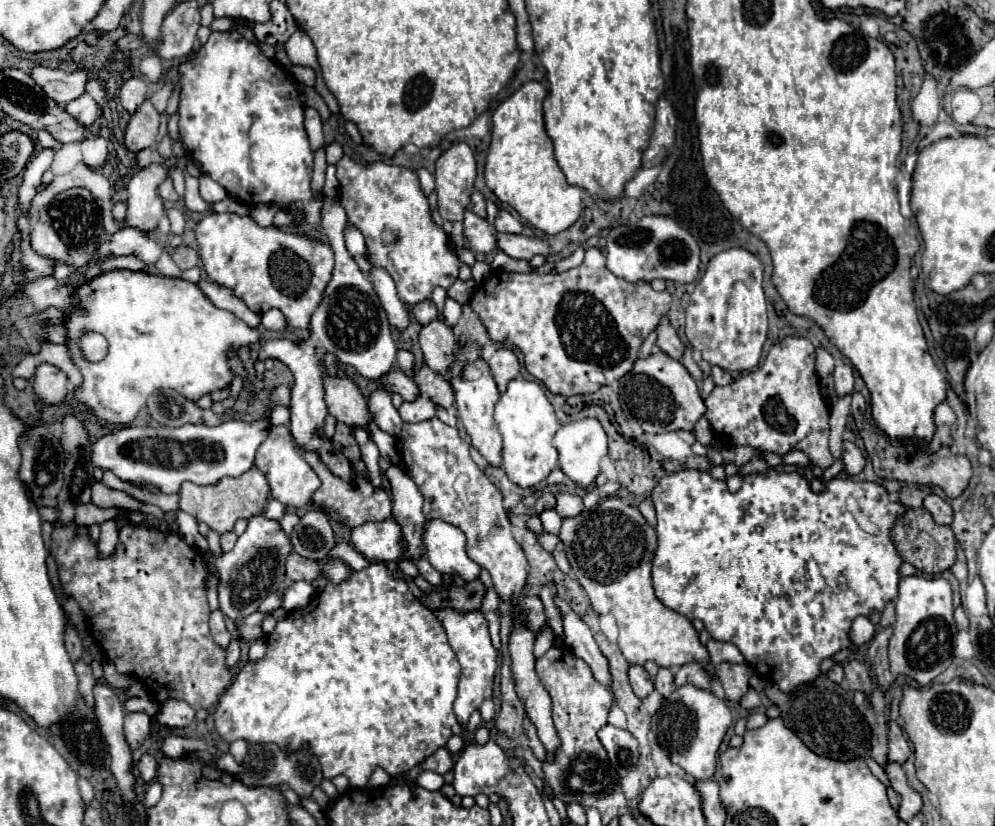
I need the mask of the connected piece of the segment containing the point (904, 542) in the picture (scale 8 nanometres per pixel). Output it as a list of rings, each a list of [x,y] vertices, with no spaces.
[[[908,508],[900,514],[890,530],[890,538],[900,558],[924,574],[942,574],[956,562],[956,536],[950,526],[938,526],[924,508]]]

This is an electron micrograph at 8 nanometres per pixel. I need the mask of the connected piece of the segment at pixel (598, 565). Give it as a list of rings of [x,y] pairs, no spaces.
[[[610,496],[574,518],[564,518],[558,536],[566,544],[566,550],[574,550],[576,554],[576,578],[590,596],[594,610],[616,618],[620,630],[618,648],[628,664],[652,660],[668,668],[696,660],[714,676],[708,650],[700,644],[692,622],[666,608],[654,594],[650,568],[656,552],[656,532],[638,508],[624,504],[618,496]]]

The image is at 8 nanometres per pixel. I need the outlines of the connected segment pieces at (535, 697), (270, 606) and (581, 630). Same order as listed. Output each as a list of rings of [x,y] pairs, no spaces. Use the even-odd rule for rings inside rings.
[[[522,616],[514,620],[514,630],[510,634],[510,656],[512,656],[512,674],[514,674],[514,680],[516,680],[516,692],[518,696],[522,698],[522,702],[526,704],[526,714],[528,718],[536,724],[538,728],[538,736],[540,740],[544,742],[546,750],[548,750],[548,760],[552,760],[556,748],[560,746],[558,742],[558,736],[556,736],[556,730],[554,730],[554,724],[552,724],[552,716],[550,716],[550,696],[546,694],[544,686],[540,684],[536,672],[534,672],[534,654],[532,654],[532,646],[534,646],[534,636],[532,632],[528,632],[524,626],[522,626]]]
[[[274,592],[272,596],[268,596],[268,598],[260,604],[260,608],[258,608],[258,610],[260,610],[262,614],[268,614],[268,612],[272,612],[272,610],[280,608],[280,606],[282,606],[282,600],[280,600],[280,596]]]
[[[556,596],[556,606],[558,606],[558,610],[562,614],[562,622],[564,622],[564,642],[566,642],[566,646],[590,666],[592,676],[600,684],[610,688],[612,686],[610,666],[608,666],[606,656],[600,652],[590,628],[558,596]]]

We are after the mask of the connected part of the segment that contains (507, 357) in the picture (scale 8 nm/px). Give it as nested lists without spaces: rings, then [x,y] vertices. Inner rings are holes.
[[[500,348],[496,350],[496,354],[488,360],[488,366],[490,366],[490,372],[498,384],[498,390],[500,394],[506,392],[506,386],[510,380],[518,378],[520,376],[520,364],[518,364],[518,358],[512,350],[508,348]]]

